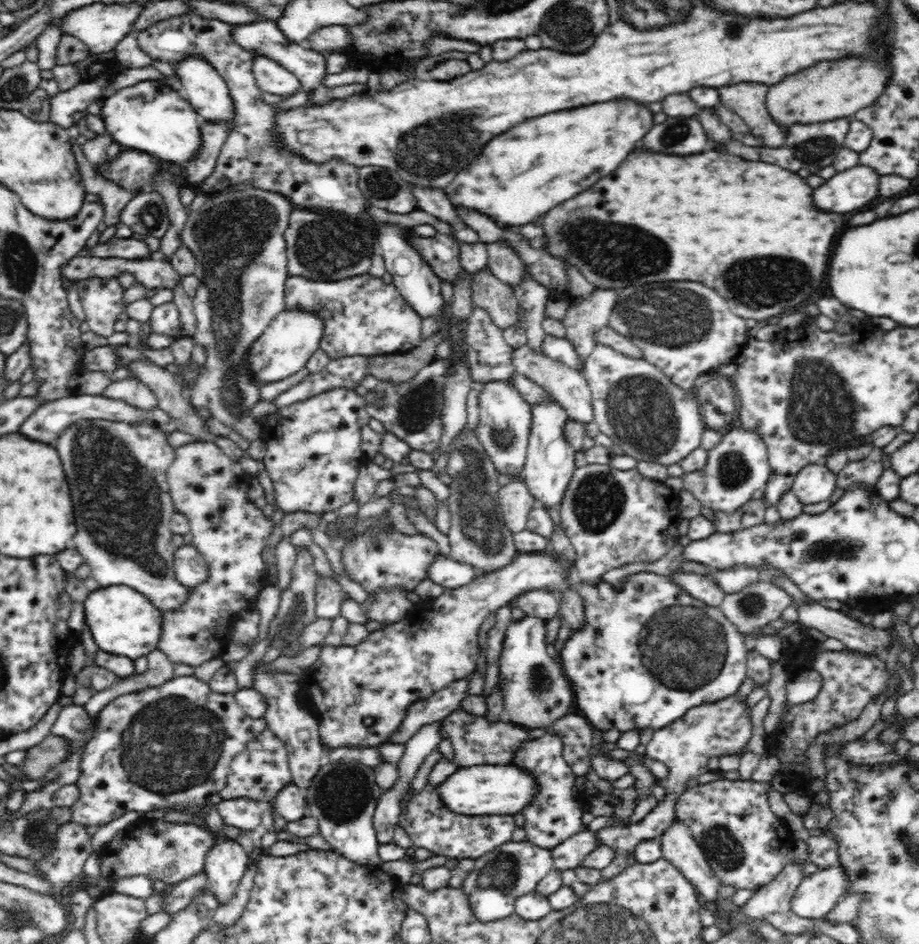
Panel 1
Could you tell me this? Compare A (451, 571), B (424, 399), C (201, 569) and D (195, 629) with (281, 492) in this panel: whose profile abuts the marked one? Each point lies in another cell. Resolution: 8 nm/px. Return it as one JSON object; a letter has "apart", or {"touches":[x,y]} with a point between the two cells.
{"A":"apart","B":{"touches":[365,407]},"C":"apart","D":{"touches":[302,511]}}

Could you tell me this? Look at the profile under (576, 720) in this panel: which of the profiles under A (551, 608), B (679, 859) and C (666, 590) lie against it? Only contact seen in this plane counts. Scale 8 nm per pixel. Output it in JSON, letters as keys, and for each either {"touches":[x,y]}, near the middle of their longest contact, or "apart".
{"A":"apart","B":"apart","C":{"touches":[585,718]}}

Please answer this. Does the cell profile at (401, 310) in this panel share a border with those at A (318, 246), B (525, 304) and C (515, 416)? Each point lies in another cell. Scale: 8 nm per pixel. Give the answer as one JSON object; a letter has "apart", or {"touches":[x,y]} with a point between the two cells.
{"A":{"touches":[325,278]},"B":"apart","C":"apart"}

